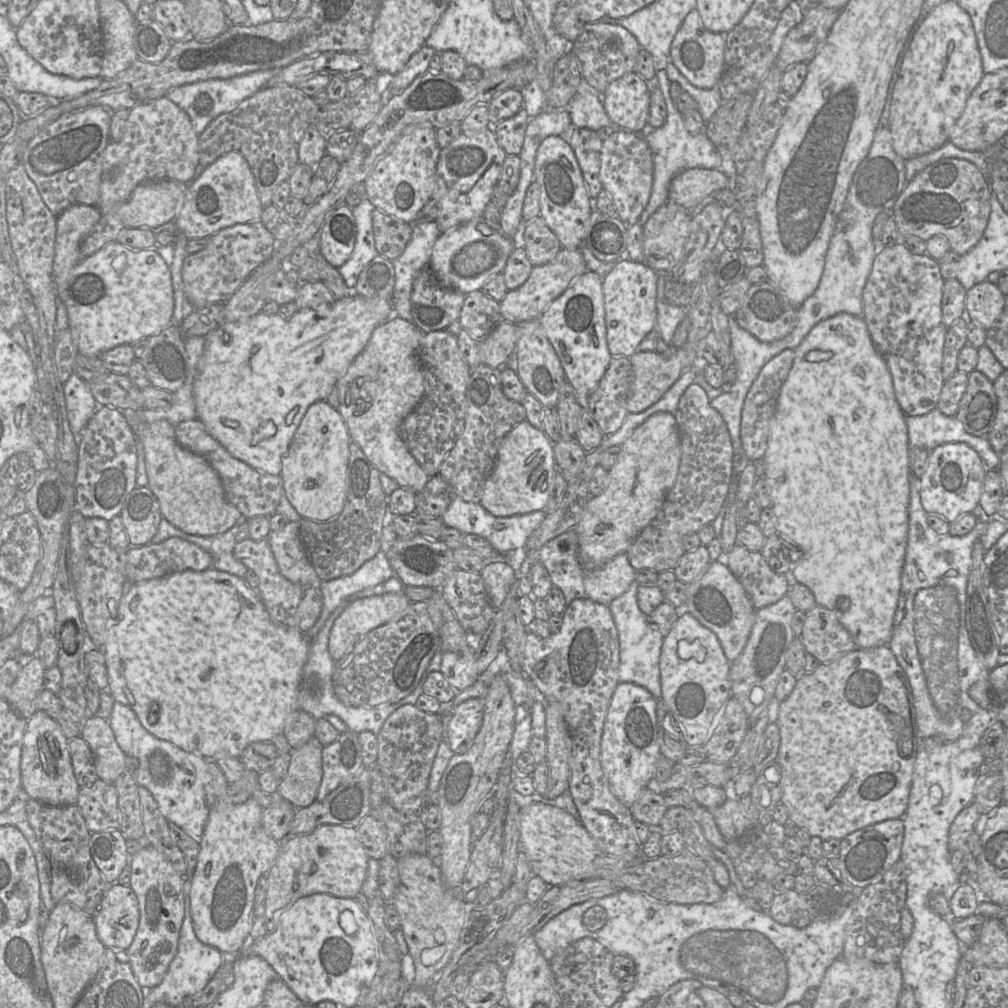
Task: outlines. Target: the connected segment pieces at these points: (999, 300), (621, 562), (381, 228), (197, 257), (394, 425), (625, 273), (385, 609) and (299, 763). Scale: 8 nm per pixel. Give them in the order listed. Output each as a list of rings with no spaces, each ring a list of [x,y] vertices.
[[[985,280],[967,290],[965,316],[985,330],[993,326],[1005,308],[1005,295],[990,281]]]
[[[575,528],[551,539],[539,550],[526,550],[525,563],[529,567],[540,561],[551,578],[553,586],[564,593],[567,606],[575,599],[590,599],[594,602],[607,605],[625,593],[635,581],[635,569],[629,562],[626,553],[621,553],[608,560],[599,568],[589,570],[583,567],[579,560],[579,538]]]
[[[376,207],[372,211],[372,224],[377,252],[391,261],[398,258],[411,238],[413,224],[389,216]]]
[[[261,221],[238,223],[221,229],[210,236],[208,245],[203,250],[187,255],[183,261],[182,280],[186,299],[194,310],[215,303],[225,303],[248,278],[251,272],[271,255],[274,242],[274,236]]]
[[[391,316],[372,332],[364,349],[355,357],[338,379],[339,405],[336,408],[344,420],[351,440],[355,441],[376,469],[394,479],[399,487],[418,493],[429,476],[409,451],[400,435],[400,424],[421,402],[424,393],[423,371],[418,359],[422,332],[412,321]]]
[[[619,259],[614,268],[603,277],[603,295],[607,345],[612,356],[631,357],[641,341],[656,328],[658,273],[643,262]]]
[[[403,591],[361,598],[348,604],[334,621],[329,634],[328,650],[332,659],[336,662],[349,654],[361,638],[375,628],[389,622],[394,616],[405,610],[410,603]]]
[[[315,737],[291,751],[286,776],[277,788],[279,795],[295,808],[304,808],[316,801],[321,784],[323,745]]]

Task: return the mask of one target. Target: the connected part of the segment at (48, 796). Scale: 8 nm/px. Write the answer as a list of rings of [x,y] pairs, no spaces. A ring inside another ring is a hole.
[[[36,712],[26,719],[22,740],[21,785],[31,799],[49,806],[75,805],[80,787],[74,776],[68,739],[59,724],[45,712]]]

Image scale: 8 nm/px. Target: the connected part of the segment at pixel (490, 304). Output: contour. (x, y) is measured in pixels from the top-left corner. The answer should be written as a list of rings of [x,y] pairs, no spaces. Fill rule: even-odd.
[[[480,290],[466,295],[458,321],[472,337],[484,339],[501,319],[500,302],[486,296]]]

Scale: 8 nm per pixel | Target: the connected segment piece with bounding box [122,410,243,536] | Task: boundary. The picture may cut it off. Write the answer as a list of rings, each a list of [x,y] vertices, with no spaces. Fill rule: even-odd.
[[[138,411],[122,412],[135,437],[143,444],[148,487],[159,501],[162,516],[183,532],[198,536],[224,533],[239,522],[242,514],[227,500],[219,475],[205,458],[179,444],[175,426],[170,422],[145,422]]]

